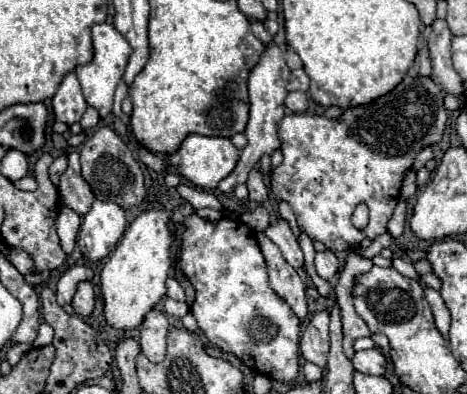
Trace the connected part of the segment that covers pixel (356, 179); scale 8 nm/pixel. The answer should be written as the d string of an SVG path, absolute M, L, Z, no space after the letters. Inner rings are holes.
M406 75L394 91L372 101L370 105L346 109L342 119L338 121L308 113L286 115L278 127L284 161L280 167L272 169L272 195L276 197L276 201L286 201L292 207L302 233L306 233L314 241L324 243L330 251L350 251L364 237L376 239L386 231L386 223L398 201L402 177L412 167L416 153L422 147L434 145L442 139L448 119L442 99L444 97L432 79ZM360 203L366 203L370 209L370 221L364 231L358 231L350 223L350 217Z

